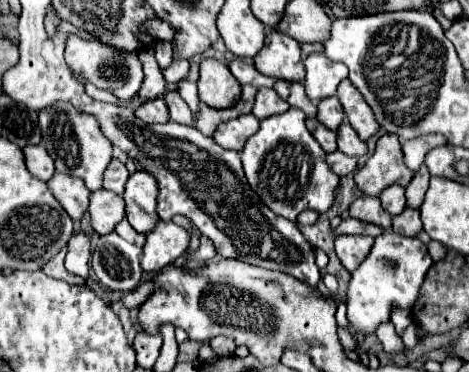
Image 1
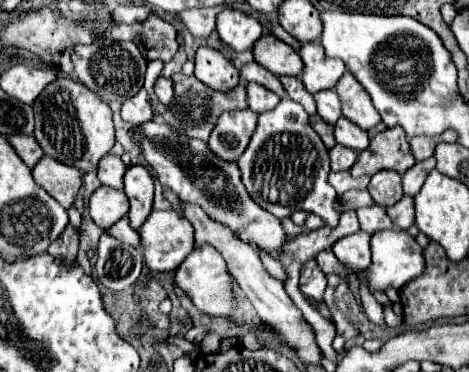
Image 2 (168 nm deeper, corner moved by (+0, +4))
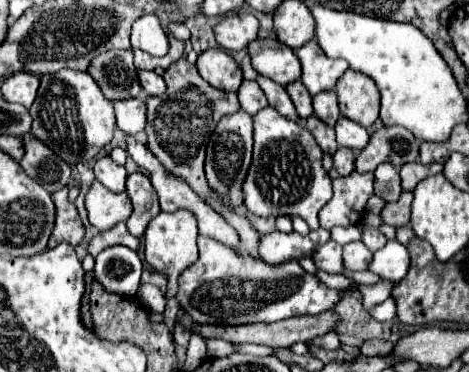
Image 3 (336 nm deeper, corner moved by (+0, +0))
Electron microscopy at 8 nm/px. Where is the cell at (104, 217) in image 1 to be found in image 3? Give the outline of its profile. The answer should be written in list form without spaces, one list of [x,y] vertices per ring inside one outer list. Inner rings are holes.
[[[93,181],[85,197],[85,209],[89,215],[89,223],[99,231],[107,231],[115,223],[127,221],[133,211],[127,193],[113,193],[105,189],[99,181]]]

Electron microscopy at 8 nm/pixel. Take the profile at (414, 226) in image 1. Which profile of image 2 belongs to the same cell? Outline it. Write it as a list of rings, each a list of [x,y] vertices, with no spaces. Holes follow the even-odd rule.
[[[405,195],[399,203],[395,203],[391,209],[387,209],[387,215],[391,217],[395,227],[409,229],[415,223],[415,201]]]

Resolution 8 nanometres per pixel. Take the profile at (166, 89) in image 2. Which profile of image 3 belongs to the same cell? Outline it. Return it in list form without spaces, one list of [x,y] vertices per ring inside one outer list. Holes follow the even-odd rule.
[[[137,71],[139,85],[147,95],[163,95],[165,93],[165,81],[153,71]]]

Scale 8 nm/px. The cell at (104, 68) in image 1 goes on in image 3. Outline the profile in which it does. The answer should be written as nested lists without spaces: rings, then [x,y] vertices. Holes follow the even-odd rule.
[[[131,51],[101,53],[99,57],[95,57],[95,61],[91,61],[87,73],[91,73],[95,81],[99,81],[99,87],[109,101],[129,99],[141,93]]]

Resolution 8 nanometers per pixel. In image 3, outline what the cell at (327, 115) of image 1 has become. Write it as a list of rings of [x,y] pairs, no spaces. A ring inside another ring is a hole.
[[[323,91],[319,95],[313,97],[313,109],[315,109],[315,115],[327,123],[329,127],[335,125],[335,121],[339,119],[339,105],[337,105],[337,97],[333,91]]]

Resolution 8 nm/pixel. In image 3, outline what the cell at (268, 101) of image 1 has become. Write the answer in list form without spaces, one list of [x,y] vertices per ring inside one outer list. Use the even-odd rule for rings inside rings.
[[[243,81],[237,95],[239,95],[241,109],[247,111],[249,115],[255,115],[259,109],[267,107],[267,97],[261,91],[261,87],[257,85],[257,81]]]

